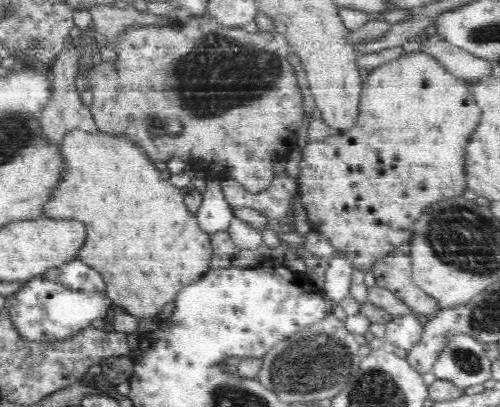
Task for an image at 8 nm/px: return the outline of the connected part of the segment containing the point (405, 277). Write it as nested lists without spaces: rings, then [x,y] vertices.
[[[396,250],[372,266],[370,271],[379,287],[389,290],[398,300],[405,302],[413,313],[428,318],[440,310],[437,299],[420,290],[413,281],[408,255]]]

